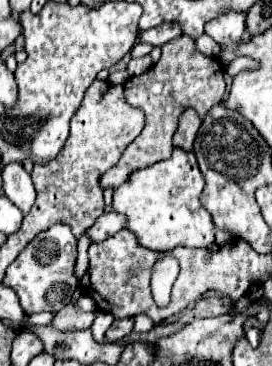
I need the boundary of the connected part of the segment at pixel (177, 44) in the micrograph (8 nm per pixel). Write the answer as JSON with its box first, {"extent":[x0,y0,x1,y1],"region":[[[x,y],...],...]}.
{"extent":[100,37,226,191],"region":[[[176,37],[162,47],[162,57],[156,65],[152,65],[146,73],[128,79],[124,91],[126,91],[126,101],[132,107],[144,111],[146,125],[142,133],[134,139],[134,143],[130,143],[130,147],[122,153],[118,165],[108,169],[100,177],[102,189],[112,189],[112,191],[116,191],[116,187],[120,187],[132,175],[132,171],[150,167],[152,163],[168,159],[172,155],[174,149],[172,137],[176,133],[180,115],[184,113],[186,107],[192,107],[196,111],[202,111],[202,115],[206,115],[210,107],[222,103],[226,91],[224,67],[218,59],[196,53],[194,41],[190,37]]]}

